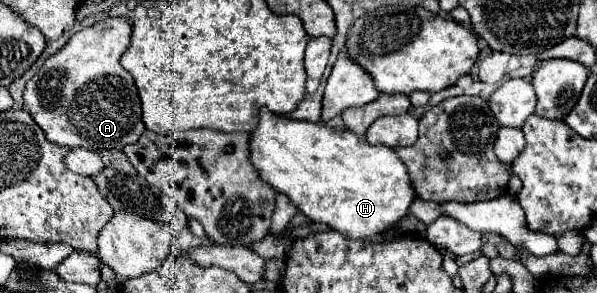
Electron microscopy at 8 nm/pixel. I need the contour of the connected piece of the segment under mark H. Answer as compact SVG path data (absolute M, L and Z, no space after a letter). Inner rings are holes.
M261 108L259 122L249 136L249 160L259 172L259 178L267 182L275 192L285 194L311 222L327 224L329 228L341 232L345 238L359 240L383 232L399 218L403 218L415 200L415 190L405 172L405 164L397 158L397 154L387 146L373 146L363 136L357 136L349 130L331 128L323 122L293 120Z

